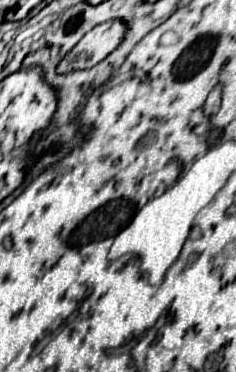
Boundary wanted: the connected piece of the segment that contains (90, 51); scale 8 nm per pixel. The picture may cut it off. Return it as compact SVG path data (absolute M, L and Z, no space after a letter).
M108 20L92 28L58 64L58 72L92 68L108 54L112 54L124 40L128 32L128 24L124 20Z

